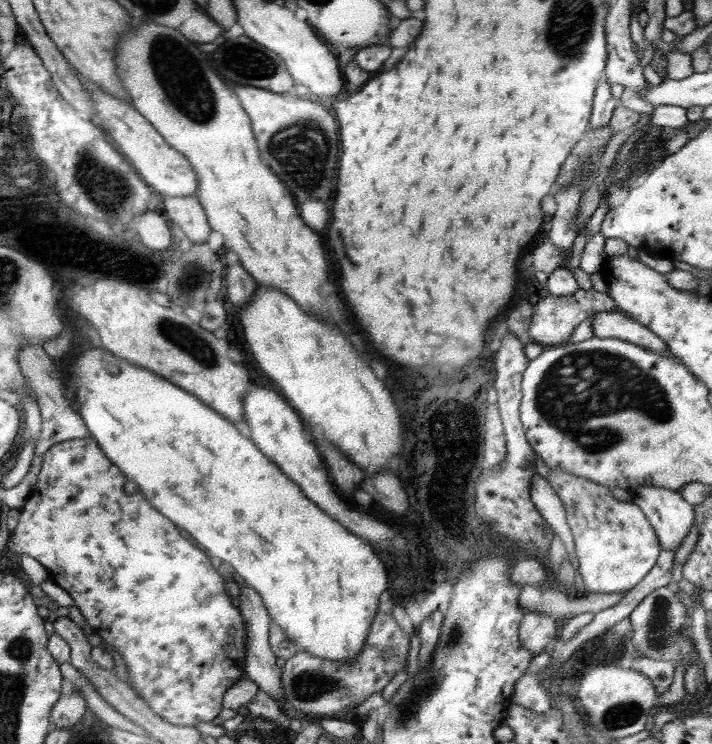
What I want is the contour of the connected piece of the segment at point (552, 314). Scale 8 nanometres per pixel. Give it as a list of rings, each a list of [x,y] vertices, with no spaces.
[[[579,288],[572,296],[552,297],[547,296],[538,301],[535,305],[534,314],[528,327],[528,336],[532,341],[540,343],[542,346],[562,346],[572,337],[574,328],[583,321],[594,317],[598,312],[614,310],[613,298],[608,293],[600,293]]]

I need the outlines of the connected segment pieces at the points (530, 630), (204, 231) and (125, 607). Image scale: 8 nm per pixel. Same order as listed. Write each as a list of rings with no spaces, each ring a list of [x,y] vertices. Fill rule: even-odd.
[[[524,612],[519,626],[520,644],[535,655],[540,654],[556,636],[557,623],[548,615]]]
[[[173,196],[173,197],[162,197],[162,213],[166,218],[172,222],[176,228],[179,236],[190,238],[192,243],[206,243],[209,234],[212,232],[211,226],[209,225],[204,207],[199,203],[199,200],[195,196]]]
[[[94,438],[65,440],[51,446],[42,457],[42,468],[38,474],[34,488],[30,492],[26,504],[20,510],[17,526],[11,532],[7,548],[16,554],[27,554],[38,560],[48,571],[49,578],[56,582],[72,596],[74,604],[81,609],[85,622],[102,638],[103,642],[114,646],[123,656],[131,686],[135,693],[142,697],[148,706],[160,717],[178,726],[193,726],[199,722],[212,722],[223,707],[223,696],[239,678],[245,676],[246,629],[240,609],[232,605],[233,591],[230,582],[222,579],[220,573],[212,567],[209,555],[194,546],[194,542],[180,536],[178,528],[168,518],[164,518],[158,510],[154,510],[142,496],[134,492],[127,478],[116,465],[102,452]]]

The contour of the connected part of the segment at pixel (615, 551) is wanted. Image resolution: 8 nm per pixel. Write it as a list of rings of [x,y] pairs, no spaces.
[[[561,468],[549,470],[549,478],[553,491],[561,500],[566,511],[572,536],[575,542],[576,568],[582,576],[584,586],[588,592],[622,593],[635,588],[637,584],[650,572],[657,561],[661,546],[653,526],[646,515],[631,501],[616,499],[608,486],[596,484],[591,480],[574,476],[571,472],[564,472]]]

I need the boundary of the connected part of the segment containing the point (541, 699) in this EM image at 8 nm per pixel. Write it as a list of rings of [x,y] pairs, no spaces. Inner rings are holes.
[[[544,671],[538,674],[521,676],[515,683],[515,691],[510,700],[517,702],[524,708],[533,710],[536,714],[551,711],[547,690],[542,686]]]

